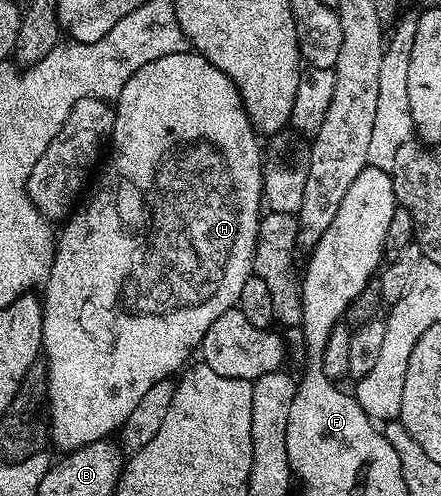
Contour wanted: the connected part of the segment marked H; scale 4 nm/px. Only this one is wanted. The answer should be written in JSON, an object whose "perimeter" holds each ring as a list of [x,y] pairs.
{"perimeter":[[[187,52],[185,54],[169,54],[168,56],[160,56],[160,60],[152,60],[151,62],[143,62],[140,69],[127,82],[122,83],[122,91],[119,92],[114,106],[114,133],[112,135],[114,141],[114,151],[110,154],[110,159],[101,167],[102,175],[98,178],[98,187],[90,194],[90,199],[86,202],[86,207],[75,209],[73,213],[65,219],[66,227],[60,230],[56,238],[54,247],[54,263],[50,269],[50,275],[46,278],[44,289],[46,295],[41,295],[42,315],[44,316],[44,328],[42,329],[42,349],[44,351],[44,361],[46,363],[46,391],[50,394],[50,436],[53,445],[59,446],[59,451],[69,452],[71,450],[79,450],[81,446],[87,446],[93,442],[101,442],[109,439],[113,432],[121,431],[124,420],[128,416],[128,412],[132,412],[132,408],[136,408],[136,404],[140,401],[140,396],[144,396],[144,392],[148,392],[148,388],[152,388],[152,384],[160,384],[160,380],[165,378],[173,379],[191,361],[190,353],[197,351],[201,347],[204,336],[208,332],[208,328],[212,328],[212,324],[216,324],[216,320],[220,320],[220,316],[224,316],[224,312],[235,309],[238,305],[238,297],[244,288],[244,280],[251,278],[254,272],[254,253],[256,252],[256,244],[258,240],[258,223],[260,215],[264,210],[264,157],[262,158],[262,146],[259,135],[251,124],[250,118],[246,115],[246,109],[242,103],[240,92],[236,88],[236,84],[224,72],[220,72],[220,68],[213,66],[202,54],[197,52]]]}

